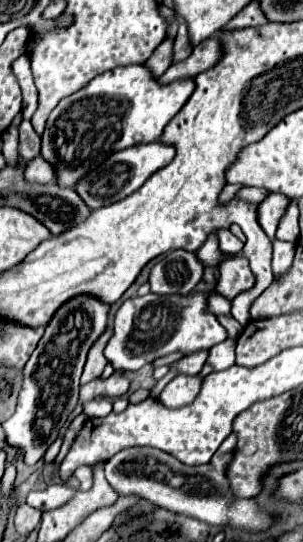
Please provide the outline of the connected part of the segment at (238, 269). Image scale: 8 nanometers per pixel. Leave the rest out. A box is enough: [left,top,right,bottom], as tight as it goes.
[215,257,255,299]

